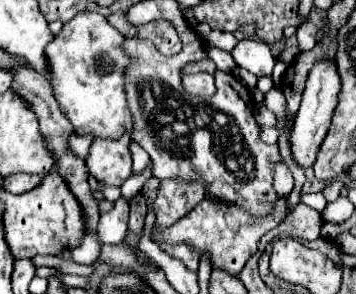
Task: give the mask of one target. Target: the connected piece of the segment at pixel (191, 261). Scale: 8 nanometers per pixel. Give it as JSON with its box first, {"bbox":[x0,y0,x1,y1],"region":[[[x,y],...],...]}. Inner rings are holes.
{"bbox":[159,244,199,272],"region":[[[159,244],[159,248],[161,250],[165,250],[167,254],[171,254],[171,256],[175,256],[175,258],[179,258],[189,270],[193,270],[193,272],[197,272],[197,260],[199,260],[199,256],[197,256],[197,252],[193,252],[193,248],[187,248],[185,244],[179,244],[177,248],[165,248],[163,244]]]}

